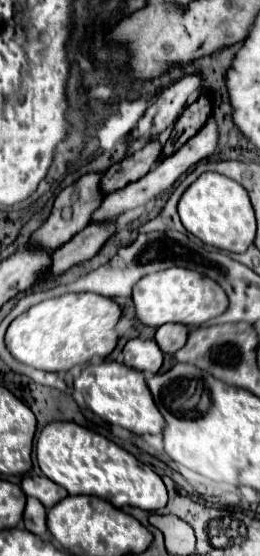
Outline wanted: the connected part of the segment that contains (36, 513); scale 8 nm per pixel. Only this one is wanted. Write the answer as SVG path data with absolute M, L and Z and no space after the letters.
M28 497L26 509L24 509L24 527L34 533L34 535L44 535L46 533L46 507L34 499Z

